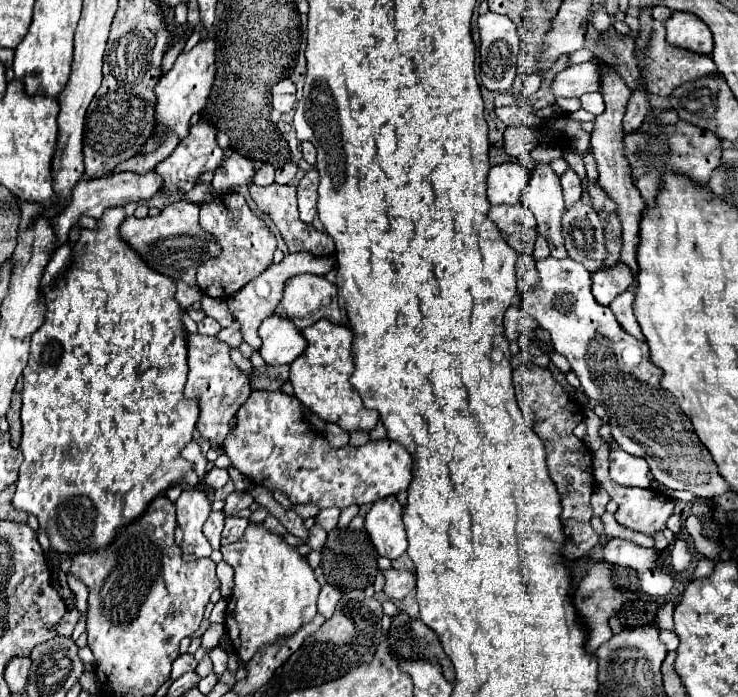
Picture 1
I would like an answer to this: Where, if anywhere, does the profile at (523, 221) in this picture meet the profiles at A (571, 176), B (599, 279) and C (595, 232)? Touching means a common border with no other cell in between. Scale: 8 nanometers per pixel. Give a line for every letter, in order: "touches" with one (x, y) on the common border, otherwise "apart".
A: apart
B: apart
C: apart

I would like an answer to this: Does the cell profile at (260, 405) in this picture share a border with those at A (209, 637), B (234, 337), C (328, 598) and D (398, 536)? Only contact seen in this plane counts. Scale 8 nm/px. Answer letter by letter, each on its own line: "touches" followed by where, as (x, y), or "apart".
A: apart
B: apart
C: apart
D: touches (381, 498)

